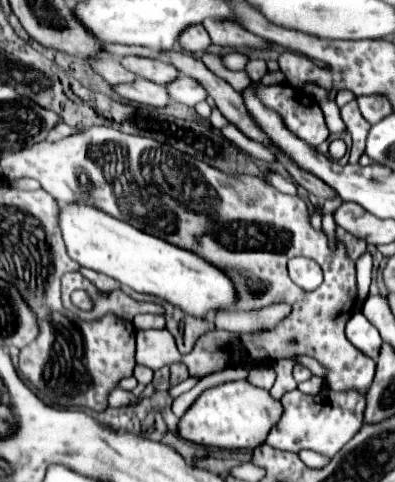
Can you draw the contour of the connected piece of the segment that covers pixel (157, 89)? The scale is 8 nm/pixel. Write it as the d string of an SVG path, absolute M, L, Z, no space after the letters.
M138 78L136 82L132 84L120 84L120 86L114 86L114 90L132 100L132 102L140 102L140 104L148 104L148 106L154 106L154 108L164 108L168 106L170 102L170 96L168 96L168 90L162 86L162 84L156 84L156 82L150 82L146 78Z

